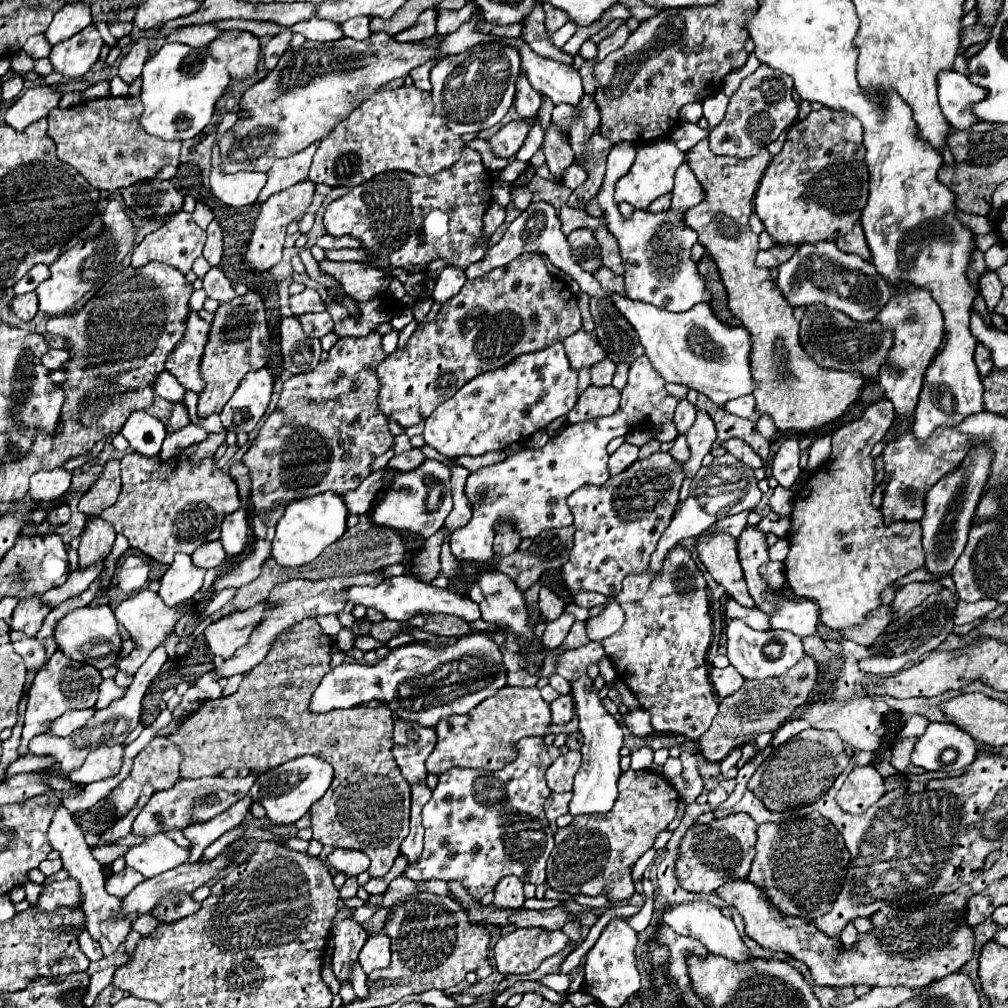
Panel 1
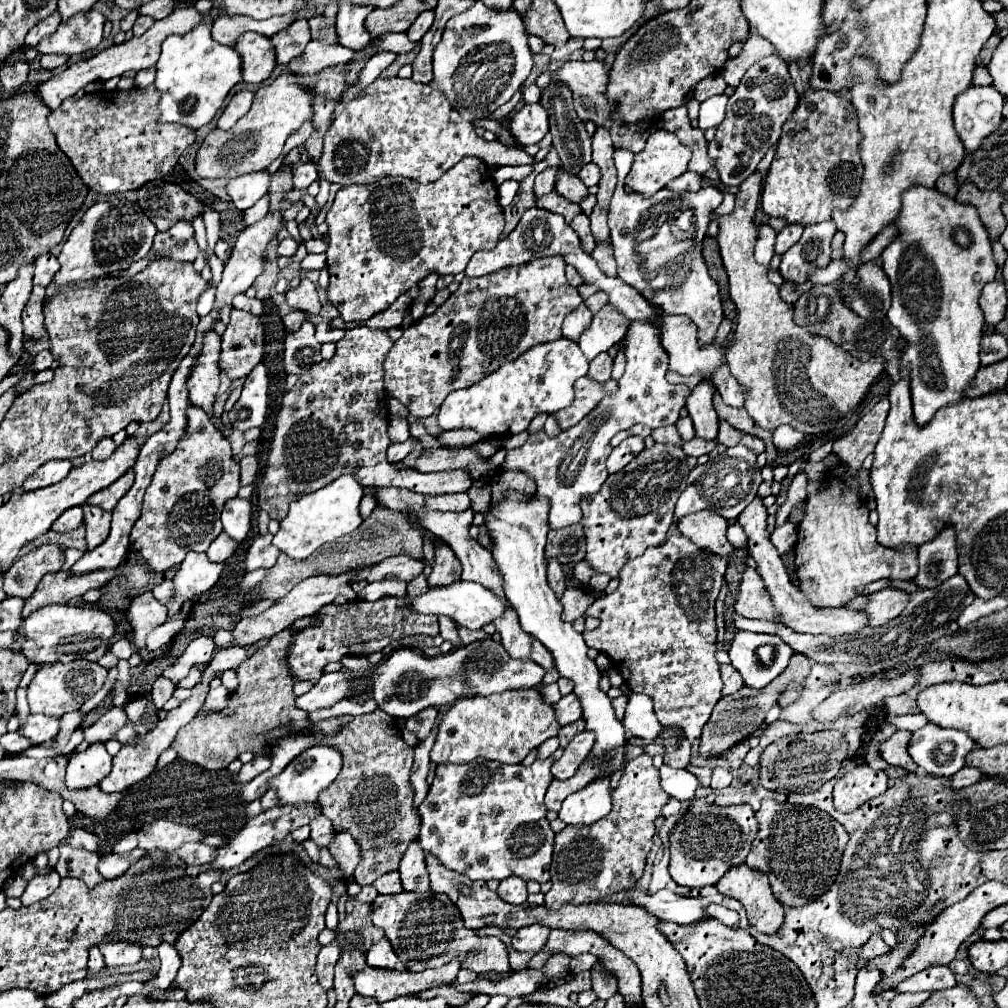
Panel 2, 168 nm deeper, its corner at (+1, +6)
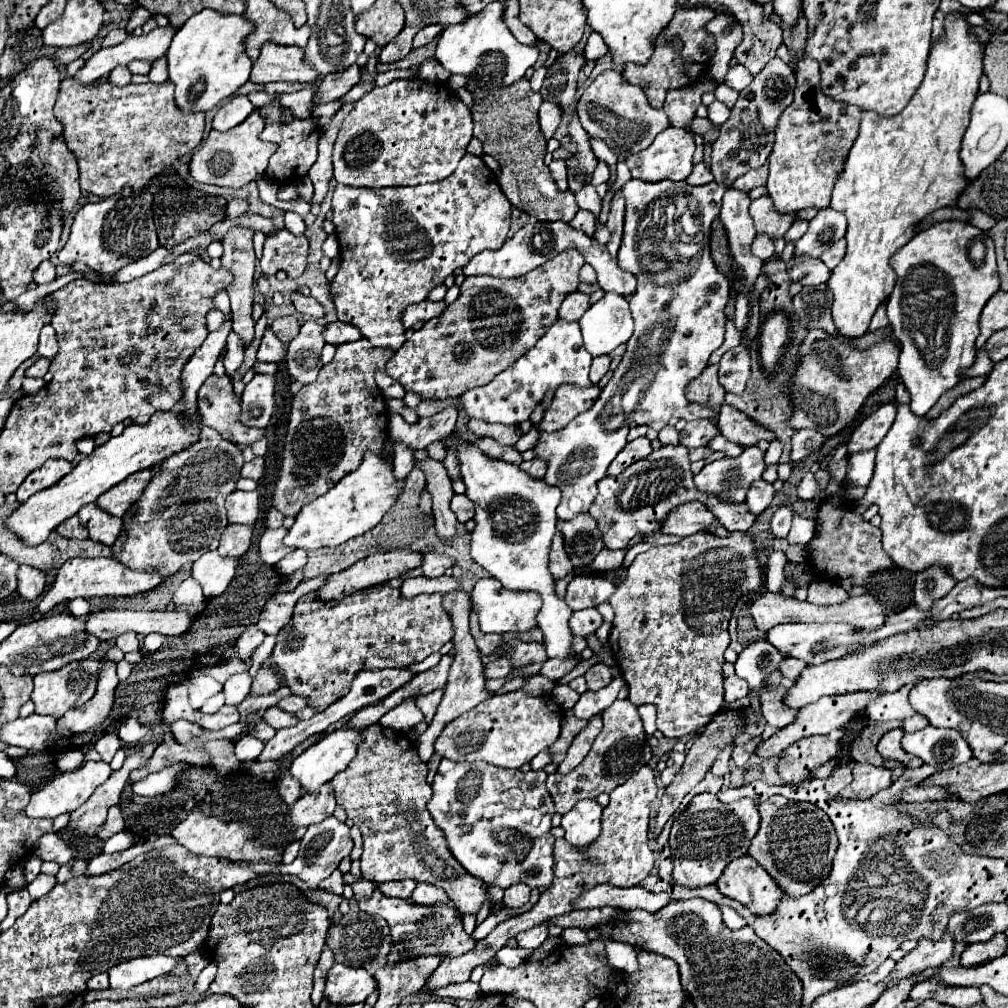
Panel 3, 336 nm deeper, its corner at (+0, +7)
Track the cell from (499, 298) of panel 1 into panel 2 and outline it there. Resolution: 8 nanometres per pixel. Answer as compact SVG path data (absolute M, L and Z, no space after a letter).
M554 255L480 279L466 277L436 313L404 329L404 335L394 343L384 361L386 391L414 417L424 419L452 391L472 387L524 351L560 339L564 317L582 303L578 289L568 285L564 267L564 259Z

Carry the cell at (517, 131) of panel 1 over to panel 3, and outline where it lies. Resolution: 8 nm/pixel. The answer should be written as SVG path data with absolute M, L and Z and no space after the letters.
M543 102L539 108L539 128L541 128L541 134L545 140L553 138L559 122L561 122L559 106L553 102Z

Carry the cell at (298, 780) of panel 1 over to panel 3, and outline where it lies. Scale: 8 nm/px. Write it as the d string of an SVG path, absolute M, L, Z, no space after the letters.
M337 728L329 734L325 734L317 744L309 746L299 758L295 758L291 762L291 776L295 780L299 780L303 792L317 792L323 784L327 784L337 772L343 772L347 768L347 764L355 758L355 752L357 752L357 746L361 742L361 734L359 730L353 730L353 728Z

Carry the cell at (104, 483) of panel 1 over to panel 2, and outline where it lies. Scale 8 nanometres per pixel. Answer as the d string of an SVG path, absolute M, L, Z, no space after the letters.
M130 469L126 475L122 475L116 483L112 483L110 487L94 493L88 499L88 505L98 505L104 511L112 511L116 507L116 503L120 501L120 497L124 497L128 493L128 487L132 487L132 479L134 479L134 471Z

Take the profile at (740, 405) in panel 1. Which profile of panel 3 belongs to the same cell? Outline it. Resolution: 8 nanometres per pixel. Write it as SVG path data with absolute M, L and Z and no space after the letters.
M741 344L723 354L719 362L719 384L725 392L743 394L749 380L749 352Z

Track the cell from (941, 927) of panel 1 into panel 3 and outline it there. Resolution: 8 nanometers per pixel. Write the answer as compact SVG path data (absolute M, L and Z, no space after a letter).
M749 854L735 858L723 870L717 888L723 896L741 902L757 916L773 914L783 898L783 890Z

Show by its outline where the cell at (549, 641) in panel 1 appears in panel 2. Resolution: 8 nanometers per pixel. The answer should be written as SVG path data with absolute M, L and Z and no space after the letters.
M566 587L564 595L562 595L562 605L564 605L564 613L562 619L564 621L576 621L578 617L584 615L584 611L596 601L596 595L580 589L580 587Z

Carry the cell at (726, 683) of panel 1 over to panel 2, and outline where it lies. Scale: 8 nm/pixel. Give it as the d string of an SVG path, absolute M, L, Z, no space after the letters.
M722 665L720 671L722 671L722 681L724 681L724 689L722 689L724 695L736 693L738 689L744 687L744 681L740 679L740 675L736 673L736 669L732 665Z

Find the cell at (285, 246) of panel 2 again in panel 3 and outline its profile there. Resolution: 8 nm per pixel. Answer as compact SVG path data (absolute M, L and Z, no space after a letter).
M277 230L267 236L261 256L263 274L275 274L277 270L285 270L289 278L297 278L303 274L307 266L307 238L293 236L289 230Z

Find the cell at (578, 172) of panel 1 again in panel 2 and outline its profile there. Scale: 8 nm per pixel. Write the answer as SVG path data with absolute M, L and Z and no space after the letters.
M588 163L586 167L582 167L580 175L578 175L586 187L592 187L592 185L598 185L598 179L600 179L600 171L594 163Z

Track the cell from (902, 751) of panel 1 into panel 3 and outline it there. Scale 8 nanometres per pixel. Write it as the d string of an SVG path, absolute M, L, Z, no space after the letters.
M891 730L891 732L887 732L881 740L879 740L879 744L877 744L877 750L879 750L879 754L883 756L883 758L891 758L891 760L899 760L903 766L907 766L907 768L917 768L917 766L921 766L923 762L917 758L917 756L911 756L911 754L907 754L903 748L901 748L901 738L903 738L903 730Z

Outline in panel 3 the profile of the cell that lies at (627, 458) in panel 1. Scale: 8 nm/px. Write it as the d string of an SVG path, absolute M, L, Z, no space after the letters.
M641 436L641 438L633 440L633 442L627 442L627 446L625 446L625 448L617 454L617 458L611 462L611 466L609 466L607 472L609 472L611 476L621 474L629 464L633 464L633 462L649 456L651 450L653 450L653 448L651 448L647 436Z

